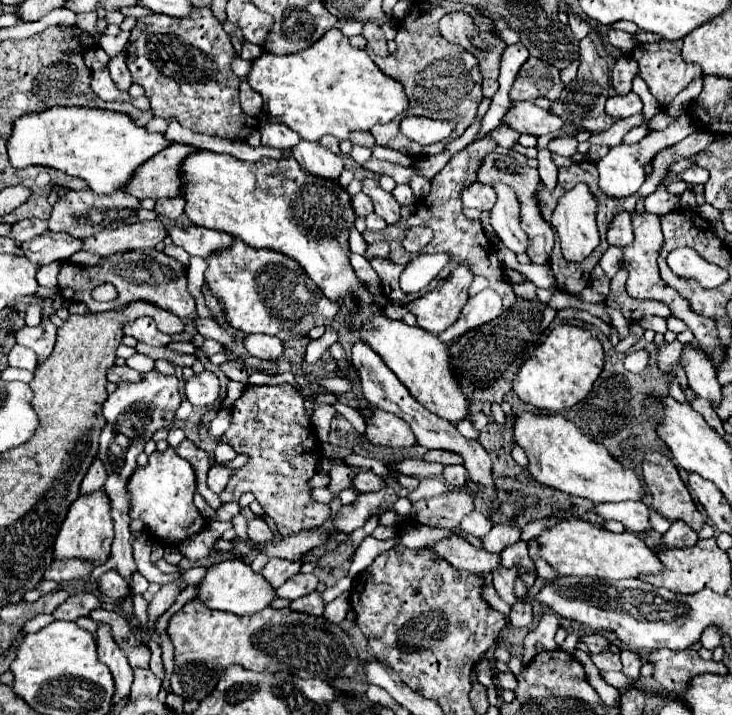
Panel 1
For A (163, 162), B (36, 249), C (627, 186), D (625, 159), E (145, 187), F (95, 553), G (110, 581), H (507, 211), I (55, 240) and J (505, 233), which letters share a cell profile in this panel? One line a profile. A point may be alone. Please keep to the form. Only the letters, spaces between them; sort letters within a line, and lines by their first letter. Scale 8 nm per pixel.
A E
B I
C D
F
G
H J

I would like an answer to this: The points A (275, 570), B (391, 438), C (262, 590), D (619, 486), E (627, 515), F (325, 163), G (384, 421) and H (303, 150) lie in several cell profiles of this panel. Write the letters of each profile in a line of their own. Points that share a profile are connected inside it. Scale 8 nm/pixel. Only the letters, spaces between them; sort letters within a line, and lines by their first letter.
A
B G
C
D
E
F H

